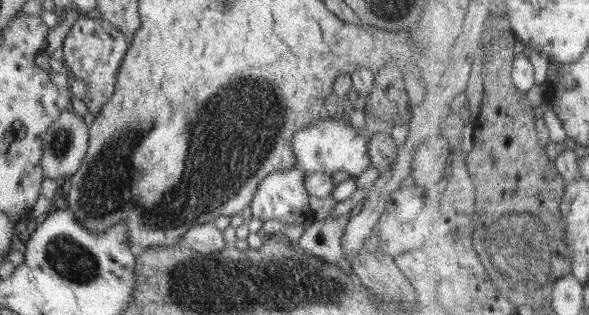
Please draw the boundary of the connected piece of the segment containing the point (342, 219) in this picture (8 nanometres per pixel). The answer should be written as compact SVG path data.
M351 214L331 216L309 222L300 237L300 249L329 265L343 258L343 234Z

